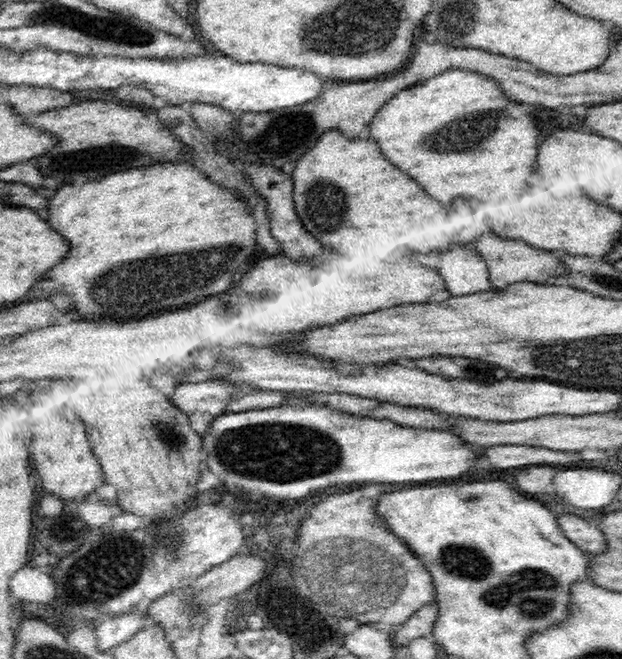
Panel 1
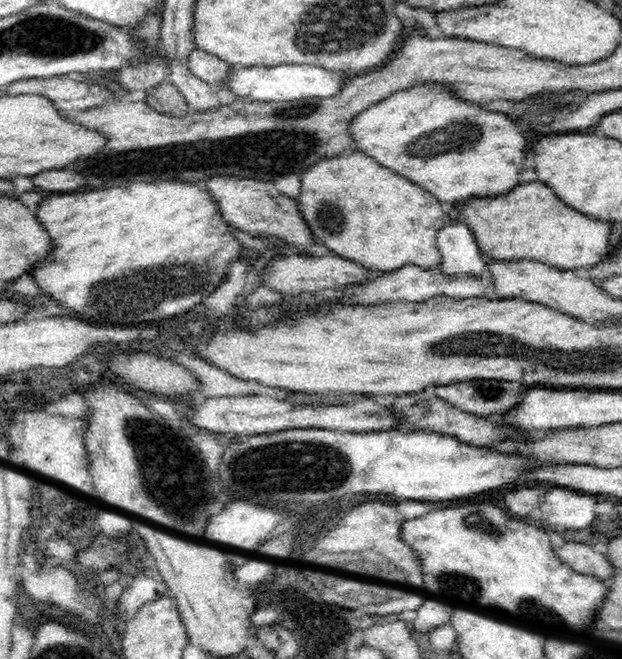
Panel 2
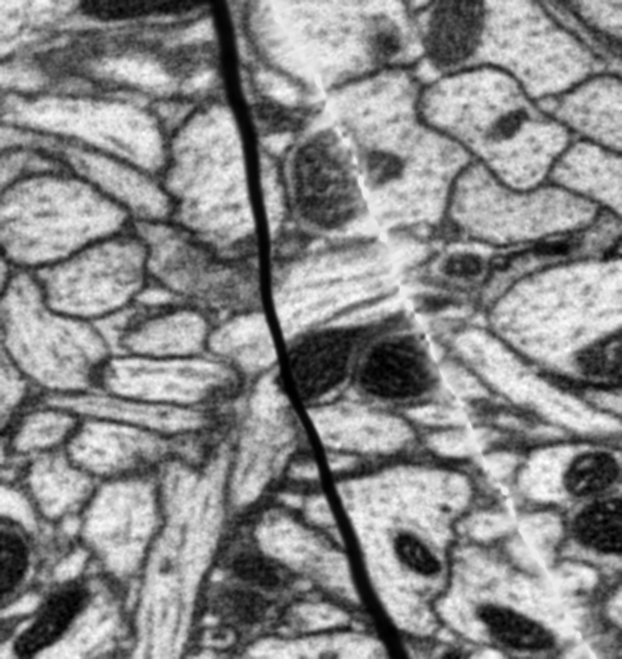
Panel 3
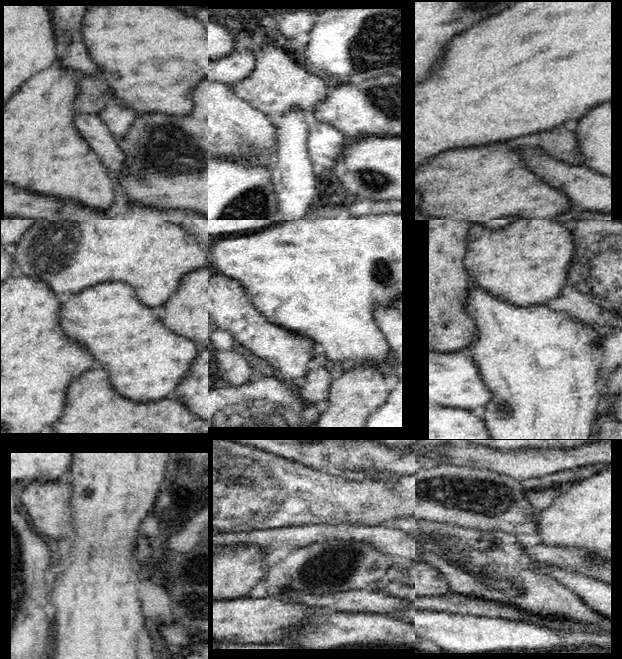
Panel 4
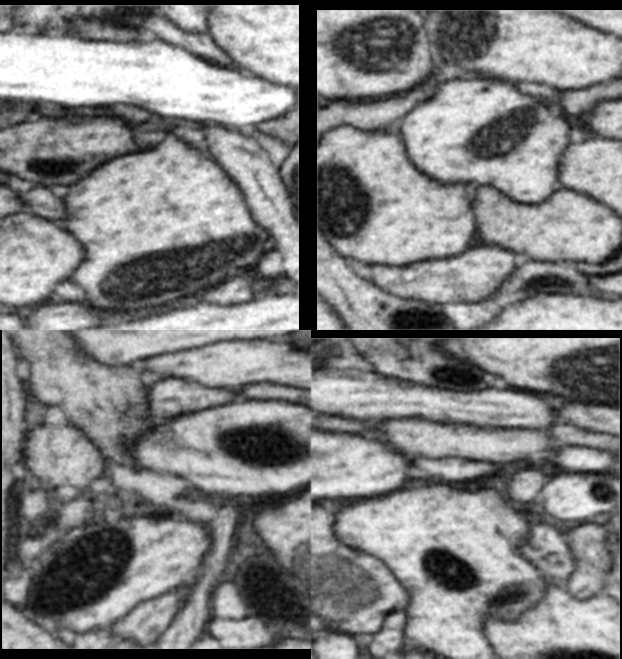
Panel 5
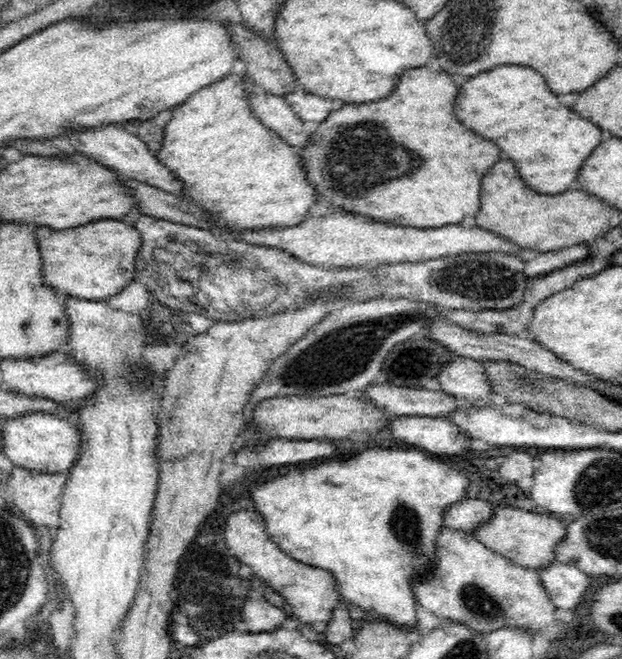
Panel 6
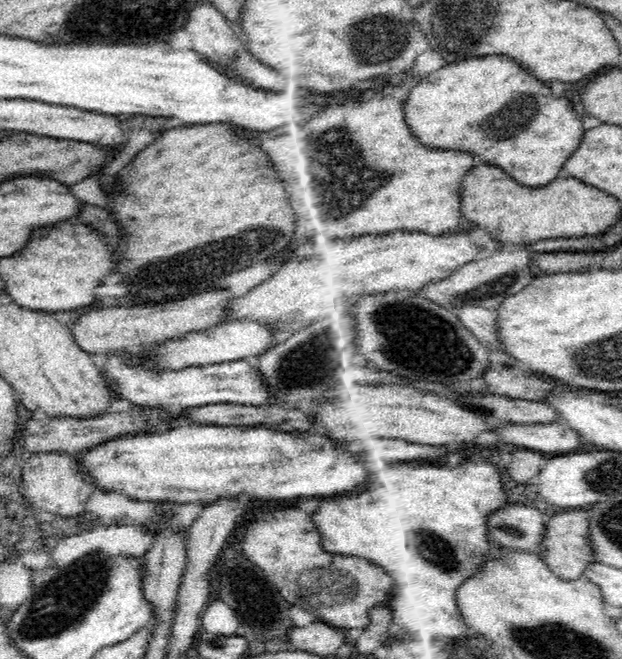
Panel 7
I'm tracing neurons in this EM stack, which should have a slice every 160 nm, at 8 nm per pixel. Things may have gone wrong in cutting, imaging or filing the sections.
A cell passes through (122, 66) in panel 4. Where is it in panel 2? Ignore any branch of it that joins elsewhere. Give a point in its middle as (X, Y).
(255, 13)

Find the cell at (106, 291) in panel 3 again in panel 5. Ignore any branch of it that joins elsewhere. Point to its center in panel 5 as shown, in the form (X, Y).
(21, 267)

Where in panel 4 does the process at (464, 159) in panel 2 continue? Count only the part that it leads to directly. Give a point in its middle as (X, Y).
(145, 361)

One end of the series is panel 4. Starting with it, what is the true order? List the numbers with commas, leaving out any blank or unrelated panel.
4, 6, 3, 7, 5, 1, 2

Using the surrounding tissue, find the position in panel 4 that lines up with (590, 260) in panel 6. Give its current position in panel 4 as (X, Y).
(583, 466)

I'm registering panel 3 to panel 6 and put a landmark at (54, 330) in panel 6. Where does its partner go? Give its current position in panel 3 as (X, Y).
(77, 342)

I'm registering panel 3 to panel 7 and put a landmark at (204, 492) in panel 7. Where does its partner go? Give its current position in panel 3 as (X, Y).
(222, 489)

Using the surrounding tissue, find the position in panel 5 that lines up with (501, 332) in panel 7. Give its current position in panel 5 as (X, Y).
(500, 346)

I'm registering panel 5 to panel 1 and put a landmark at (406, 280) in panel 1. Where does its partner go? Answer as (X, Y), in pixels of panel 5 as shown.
(404, 292)

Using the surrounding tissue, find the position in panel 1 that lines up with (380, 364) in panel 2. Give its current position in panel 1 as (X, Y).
(374, 347)

